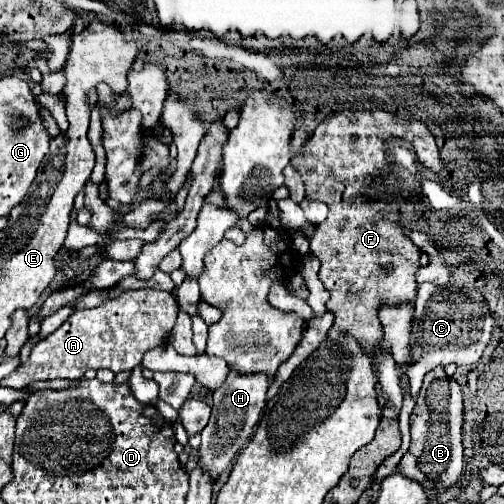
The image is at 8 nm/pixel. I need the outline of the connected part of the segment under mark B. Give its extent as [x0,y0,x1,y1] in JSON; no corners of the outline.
[398,369,464,497]

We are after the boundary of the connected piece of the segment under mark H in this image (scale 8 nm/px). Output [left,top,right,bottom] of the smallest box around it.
[198,369,268,483]

